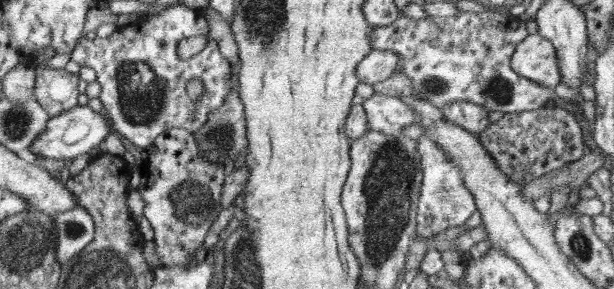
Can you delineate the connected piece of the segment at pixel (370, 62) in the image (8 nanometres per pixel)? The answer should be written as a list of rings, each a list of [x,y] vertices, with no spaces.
[[[372,50],[357,66],[356,74],[360,82],[369,83],[371,86],[376,82],[382,82],[398,70],[399,56],[394,52],[382,52]]]

